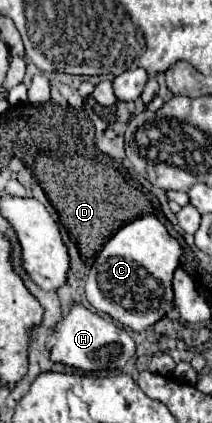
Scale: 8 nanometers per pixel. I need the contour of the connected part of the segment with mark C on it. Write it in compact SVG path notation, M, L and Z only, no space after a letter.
M140 216L124 224L102 248L86 280L86 300L134 332L144 332L172 310L172 274L182 248L156 216Z

